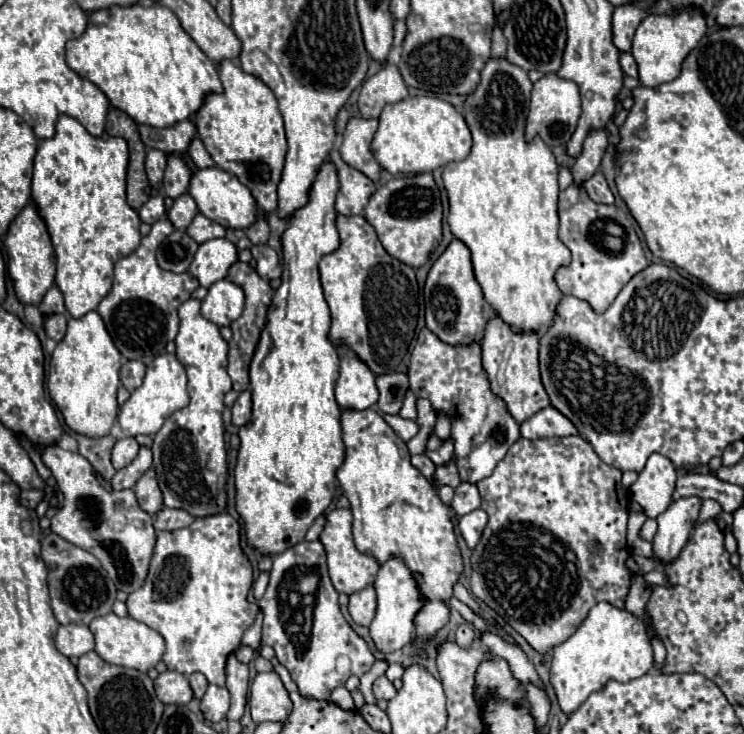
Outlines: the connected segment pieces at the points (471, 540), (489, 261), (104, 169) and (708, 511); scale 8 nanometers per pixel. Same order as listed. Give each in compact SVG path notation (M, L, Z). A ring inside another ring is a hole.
M475 509L463 517L459 517L459 529L461 535L465 539L465 543L469 545L469 549L473 549L479 541L479 537L483 535L483 529L487 525L487 513L483 509Z
M491 57L487 59L487 65L483 67L483 73L481 73L481 81L477 85L477 89L473 93L469 93L463 101L463 117L471 129L471 135L473 135L473 147L471 147L471 153L467 159L463 161L451 161L445 165L443 169L443 185L447 189L447 195L449 195L449 227L451 227L451 233L461 239L469 251L471 251L471 257L473 257L473 269L475 269L475 277L485 293L485 299L489 301L489 305L493 307L493 311L513 327L513 331L517 333L525 333L525 331L533 331L533 329L539 329L541 325L549 327L553 317L555 317L555 307L557 303L561 301L561 291L557 289L555 281L553 281L553 275L555 271L561 267L561 265L569 265L571 261L571 251L559 241L557 237L557 229L559 229L559 217L557 217L557 195L559 195L559 187L557 187L557 161L555 161L555 155L551 153L549 145L545 145L539 137L535 137L533 141L527 141L525 139L525 119L527 119L527 105L529 105L529 95L531 95L531 87L533 83L529 81L527 77L527 71L519 69L517 65L511 65L505 57Z
M67 115L59 117L55 137L41 141L41 145L37 147L33 181L31 181L31 197L51 235L55 257L57 257L55 285L63 293L65 307L73 319L79 319L85 313L97 309L99 301L107 297L107 293L111 291L115 261L131 255L139 247L141 219L137 211L133 211L127 205L127 197L125 197L127 161L129 161L129 149L125 139L93 137L77 119Z
M709 499L709 501L703 501L701 513L699 513L695 525L703 523L703 521L709 521L709 519L715 519L715 517L717 517L722 511L722 507L717 503L717 501L711 501L711 499Z

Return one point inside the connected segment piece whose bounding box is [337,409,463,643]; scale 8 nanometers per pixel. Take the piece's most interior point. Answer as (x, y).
(397, 511)

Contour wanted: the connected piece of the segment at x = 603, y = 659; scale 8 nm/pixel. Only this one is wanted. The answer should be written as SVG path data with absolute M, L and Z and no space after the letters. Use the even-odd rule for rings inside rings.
M597 603L579 623L575 633L553 647L551 685L565 713L573 713L591 693L599 691L605 681L631 681L653 667L653 647L641 617L611 603ZM637 619L637 629L635 629Z

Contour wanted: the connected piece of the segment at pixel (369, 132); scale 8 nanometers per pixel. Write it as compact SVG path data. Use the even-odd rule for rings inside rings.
M351 117L345 133L343 133L343 145L339 149L343 161L361 173L365 173L369 179L379 179L379 163L375 161L369 145L377 129L377 119L363 119L363 117Z

